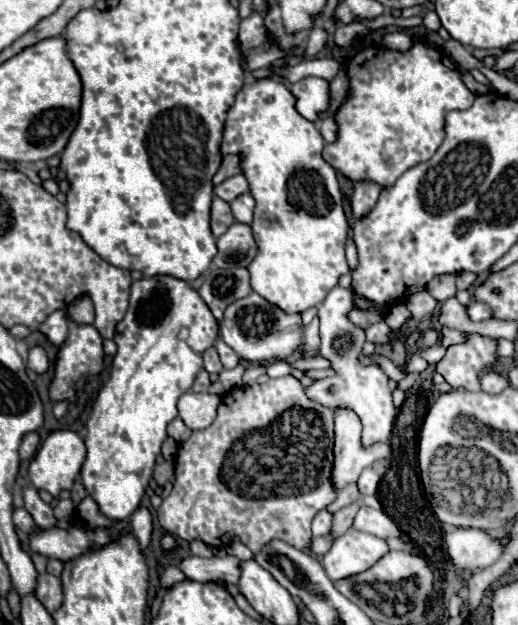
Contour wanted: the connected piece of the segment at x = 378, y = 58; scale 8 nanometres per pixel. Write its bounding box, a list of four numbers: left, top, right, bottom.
[322,41,476,189]

